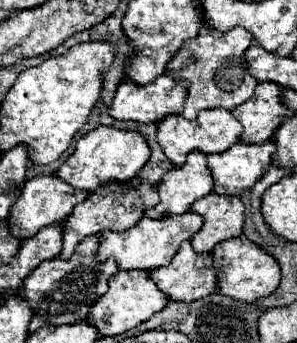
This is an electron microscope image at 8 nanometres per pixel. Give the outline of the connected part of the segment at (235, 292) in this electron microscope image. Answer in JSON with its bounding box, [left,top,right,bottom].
[211,236,281,302]

